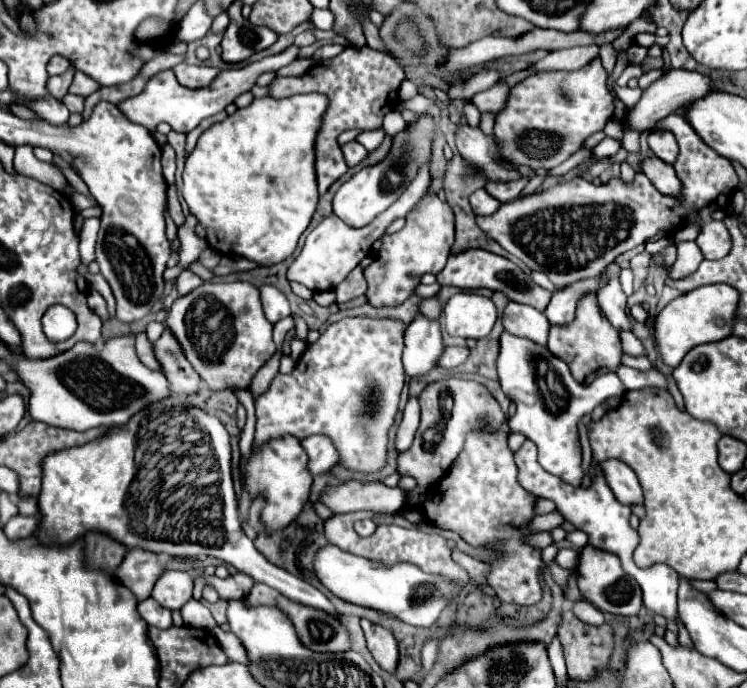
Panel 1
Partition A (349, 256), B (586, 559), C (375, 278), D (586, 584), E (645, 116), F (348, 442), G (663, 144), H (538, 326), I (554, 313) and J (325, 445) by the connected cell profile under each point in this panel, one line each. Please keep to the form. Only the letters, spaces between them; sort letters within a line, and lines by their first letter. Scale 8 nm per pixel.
A
B D
C
E
F
G
H
I
J

